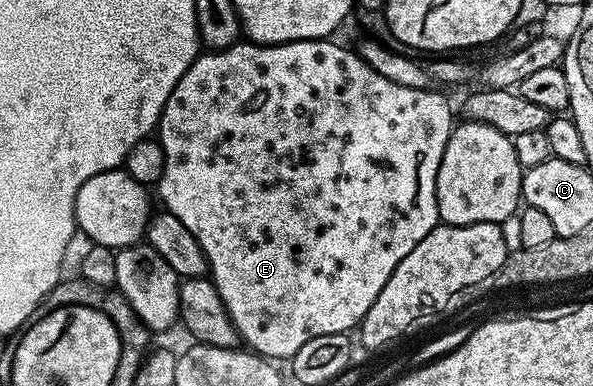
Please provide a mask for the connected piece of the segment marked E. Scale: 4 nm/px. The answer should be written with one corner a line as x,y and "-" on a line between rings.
300,39
294,43
270,43
266,45
252,41
238,41
232,47
222,51
198,54
197,60
187,69
187,73
183,73
183,77
179,77
179,85
175,85
171,97
167,97
167,105
163,109
159,124
159,142
165,154
163,177
159,184
161,199
165,202
162,203
164,210
179,217
179,221
183,221
183,225
189,230
191,237
195,237
195,241
199,241
205,259
209,263
208,274
211,276
215,289
235,325
240,342
248,350
270,361
292,360
293,355
299,353
299,349
303,349
303,345
307,345
307,341
311,341
311,337
344,335
352,332
352,327
354,330
360,324
367,309
371,309
371,305
375,305
375,297
379,297
383,285
387,285
387,277
391,277
391,273
395,273
395,265
399,265
399,261
403,261
403,257
407,257
407,253
411,253
411,249
415,249
415,245
419,245
419,241
423,241
423,237
427,237
427,233
431,233
431,229
438,226
439,223
437,174
439,173
439,165
443,161
443,149
447,149
449,134
453,132
455,126
455,118
453,119
453,111
449,108
448,101
440,95
437,89
407,89
407,85
395,85
395,81
387,81
387,77
375,73
375,69
371,69
371,65
367,65
367,61
363,61
356,50
349,48
348,51
347,48
340,47
339,44
333,42
329,39

